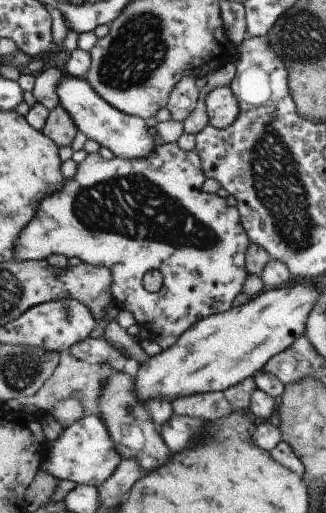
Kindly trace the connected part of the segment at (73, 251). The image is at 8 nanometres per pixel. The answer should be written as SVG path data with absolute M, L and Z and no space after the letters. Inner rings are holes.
M165 142L156 148L154 155L143 160L115 157L106 161L99 152L91 153L77 165L74 177L66 179L64 189L41 203L29 229L21 233L17 257L45 260L49 255L58 254L109 267L114 278L112 298L115 305L131 312L139 327L146 330L162 350L170 349L200 320L230 311L250 275L247 253L251 241L240 211L237 207L229 207L227 201L215 193L203 193L200 187L206 178L200 155L195 151L185 152L178 143ZM148 272L160 272L164 276L163 288L157 293L149 293L143 287L143 277Z

